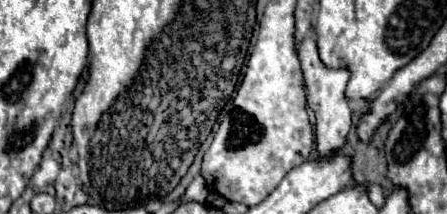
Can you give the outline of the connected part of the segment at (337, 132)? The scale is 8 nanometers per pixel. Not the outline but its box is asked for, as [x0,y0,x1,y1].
[298,33,352,157]

